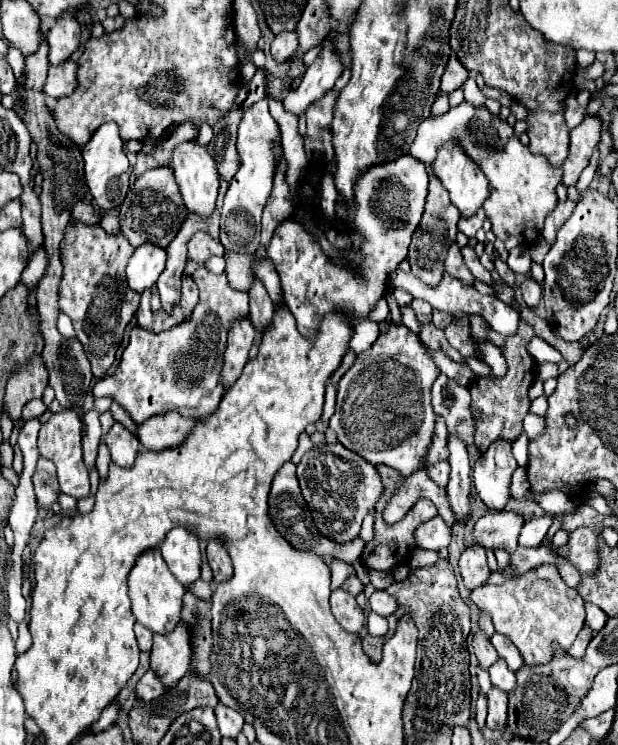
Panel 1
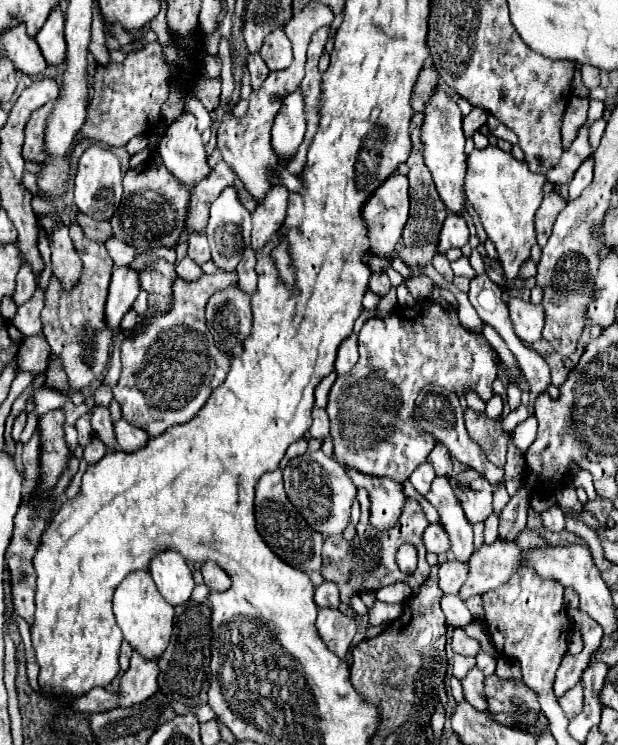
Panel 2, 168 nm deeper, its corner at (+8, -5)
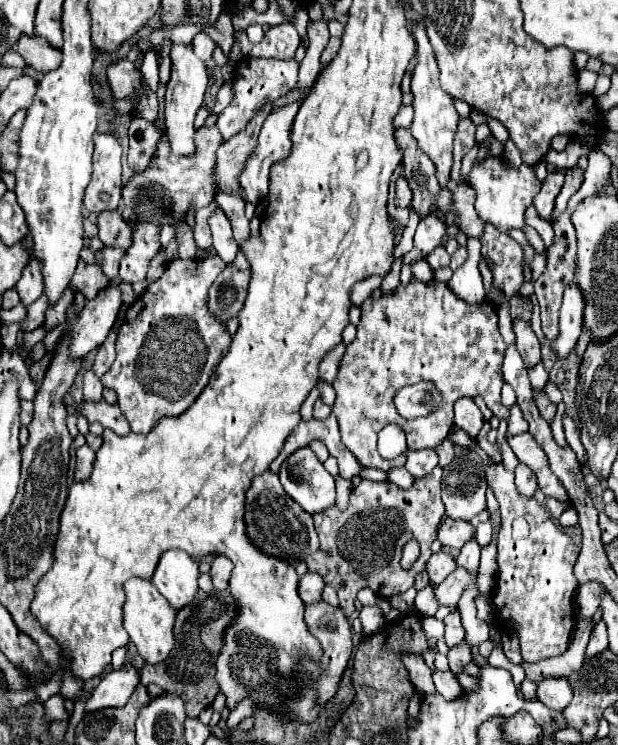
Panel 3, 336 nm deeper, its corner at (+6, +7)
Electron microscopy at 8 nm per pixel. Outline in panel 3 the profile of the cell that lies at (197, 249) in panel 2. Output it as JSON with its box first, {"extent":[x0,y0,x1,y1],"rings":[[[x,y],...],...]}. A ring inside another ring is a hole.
{"extent":[194,206,212,248],"rings":[[[212,206],[202,208],[196,212],[196,226],[194,226],[194,240],[198,248],[210,248],[212,246],[212,234],[210,234],[210,226],[208,226],[208,214],[210,214]]]}

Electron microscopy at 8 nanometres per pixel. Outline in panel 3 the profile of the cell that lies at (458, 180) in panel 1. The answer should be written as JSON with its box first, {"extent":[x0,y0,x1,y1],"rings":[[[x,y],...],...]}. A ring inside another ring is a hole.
{"extent":[412,24,458,188],"rings":[[[422,24],[414,26],[414,38],[418,44],[418,64],[412,74],[412,92],[414,92],[414,120],[412,120],[412,134],[418,140],[418,146],[432,158],[436,164],[436,176],[442,188],[450,182],[450,168],[452,168],[452,148],[454,148],[454,134],[458,128],[458,112],[454,108],[454,100],[450,94],[442,92],[438,80],[438,64],[434,62],[434,50],[428,42],[426,30]]]}

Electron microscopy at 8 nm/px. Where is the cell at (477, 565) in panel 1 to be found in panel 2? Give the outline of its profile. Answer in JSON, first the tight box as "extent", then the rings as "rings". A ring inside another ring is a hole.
{"extent":[438,560,468,594],"rings":[[[448,560],[440,564],[438,586],[444,594],[456,594],[466,578],[468,578],[468,564],[460,564],[458,560]]]}

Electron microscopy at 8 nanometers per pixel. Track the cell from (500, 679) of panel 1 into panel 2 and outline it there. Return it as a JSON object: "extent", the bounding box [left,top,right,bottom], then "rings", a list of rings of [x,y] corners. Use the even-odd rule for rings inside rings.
{"extent":[476,650,496,676],"rings":[[[480,650],[478,656],[476,656],[476,666],[478,666],[486,676],[492,676],[494,670],[496,670],[496,658],[490,656],[490,654],[486,654],[484,650]]]}

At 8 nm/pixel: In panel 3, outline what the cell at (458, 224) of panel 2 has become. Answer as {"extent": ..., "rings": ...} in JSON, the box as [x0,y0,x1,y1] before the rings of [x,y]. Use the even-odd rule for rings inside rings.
{"extent":[402,214,448,265],"rings":[[[434,214],[424,218],[418,224],[418,230],[414,236],[414,248],[402,258],[403,264],[410,265],[412,260],[420,260],[420,258],[428,256],[436,246],[440,246],[442,238],[446,236],[446,228],[448,228],[448,224]]]}

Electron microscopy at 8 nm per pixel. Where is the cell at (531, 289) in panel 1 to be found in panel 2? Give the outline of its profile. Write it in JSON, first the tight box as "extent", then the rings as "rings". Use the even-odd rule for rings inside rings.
{"extent":[508,298,544,346],"rings":[[[510,298],[508,308],[514,334],[528,346],[540,340],[540,332],[544,328],[544,308],[528,304],[520,298]]]}

